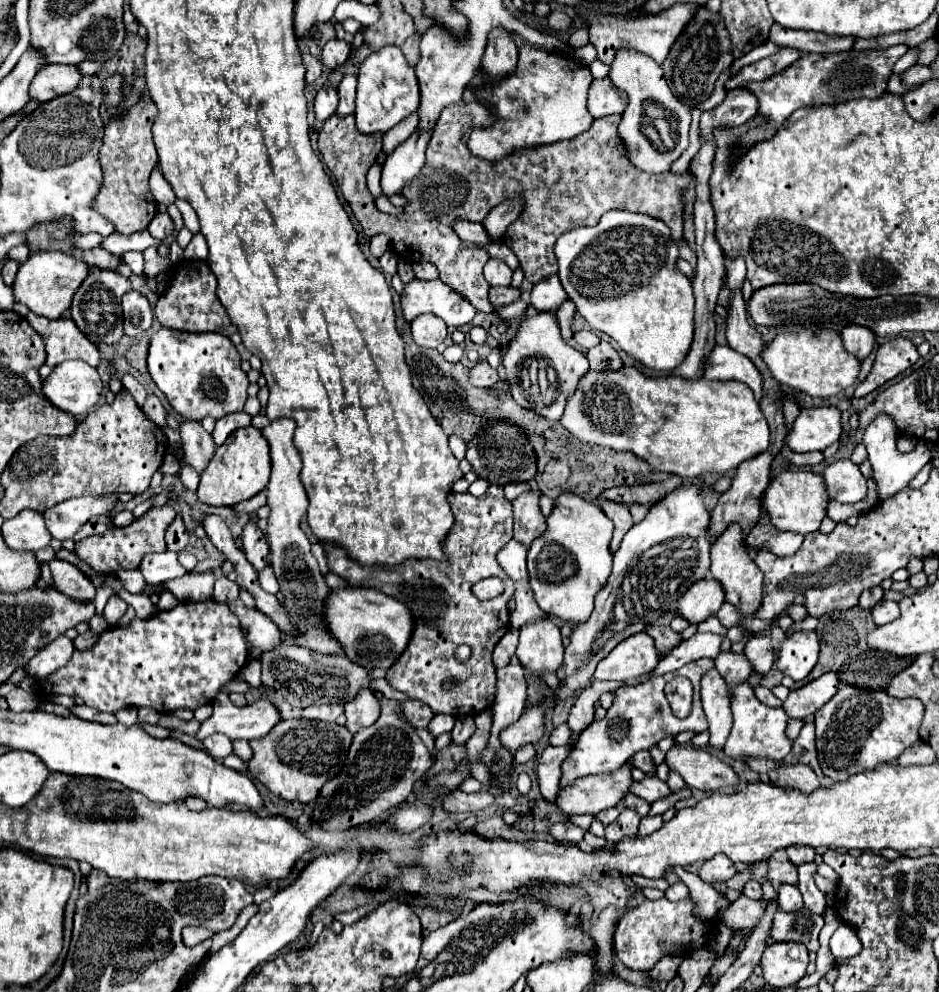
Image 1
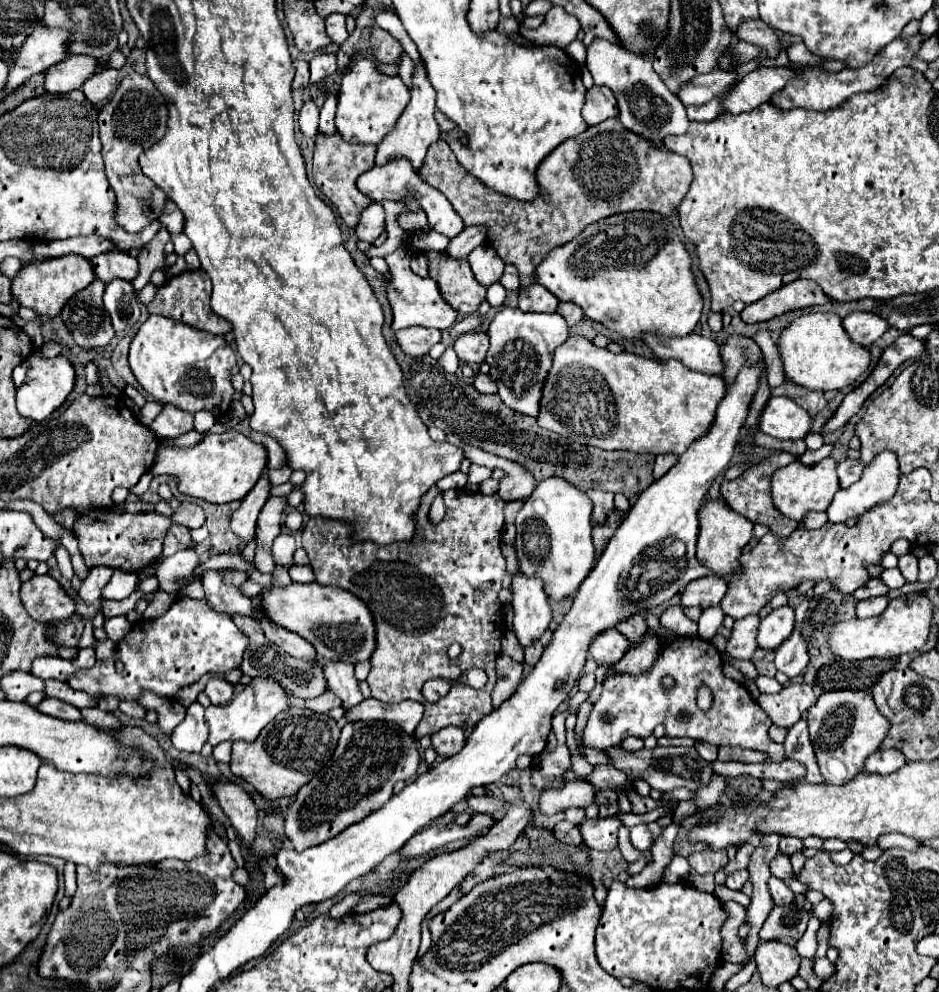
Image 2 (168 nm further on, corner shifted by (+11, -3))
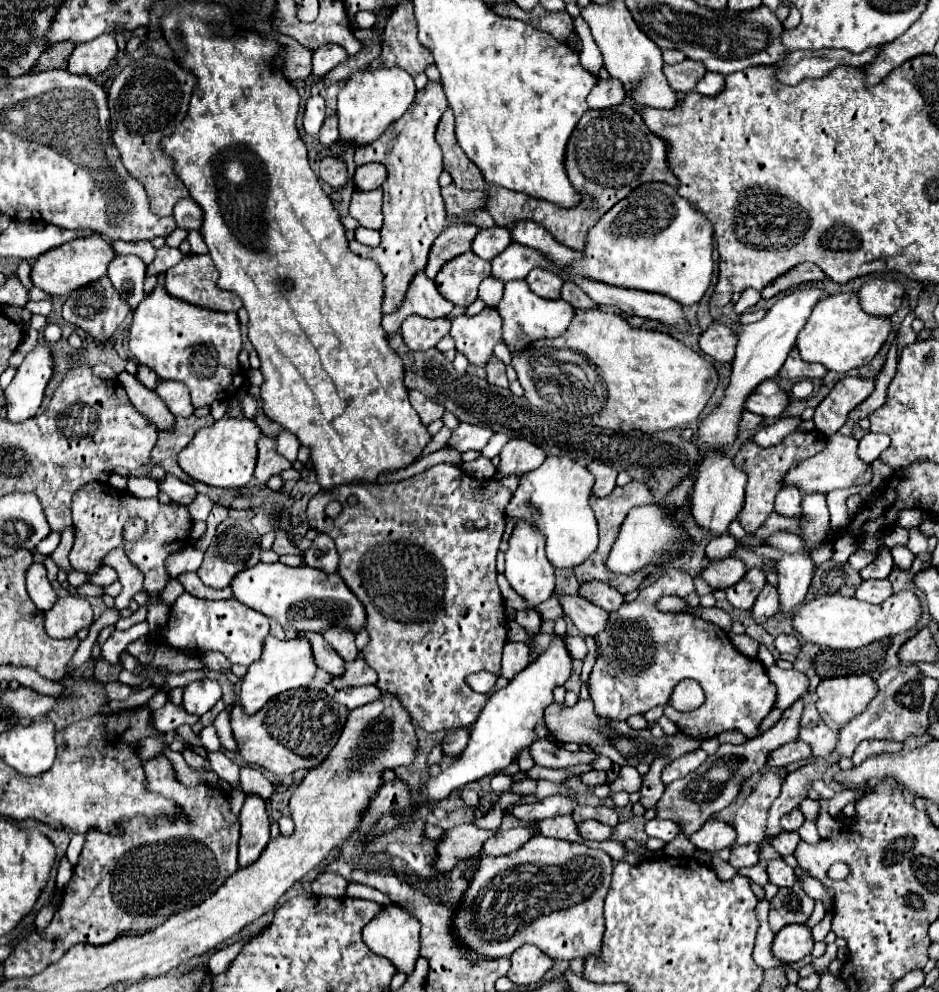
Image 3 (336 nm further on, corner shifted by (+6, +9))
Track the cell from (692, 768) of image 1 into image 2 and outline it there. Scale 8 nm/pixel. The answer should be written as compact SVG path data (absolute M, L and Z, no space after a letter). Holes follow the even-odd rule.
M655 746L653 750L643 748L643 752L633 752L631 756L623 756L621 748L613 748L611 752L607 752L607 756L611 756L613 766L627 772L627 776L631 780L641 778L645 780L651 788L657 788L659 792L671 792L675 788L687 788L691 792L697 792L701 786L711 782L713 776L713 766L709 762L705 762L693 748L661 748Z

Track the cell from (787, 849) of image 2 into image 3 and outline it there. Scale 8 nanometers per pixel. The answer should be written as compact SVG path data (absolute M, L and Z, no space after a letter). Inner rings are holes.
M794 808L792 812L788 812L788 814L784 814L784 816L780 818L782 828L784 828L784 830L788 830L788 832L798 830L798 828L802 826L802 822L804 822L804 814L800 812L800 808Z

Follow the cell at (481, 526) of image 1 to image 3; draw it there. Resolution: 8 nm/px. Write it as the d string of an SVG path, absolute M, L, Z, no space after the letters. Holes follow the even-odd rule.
M436 464L428 470L424 470L422 474L416 474L408 480L400 480L400 482L390 482L390 484L348 484L348 486L338 486L332 492L318 492L316 496L312 496L310 504L308 504L308 522L310 526L318 528L320 532L328 534L338 550L340 556L340 566L338 566L338 574L344 578L346 586L352 590L352 594L356 594L356 598L364 604L366 608L366 630L368 630L368 644L362 652L364 660L378 672L378 688L384 692L392 692L396 696L400 696L404 708L412 714L412 720L426 732L440 732L440 730L456 730L456 728L468 728L476 722L476 718L480 716L482 708L486 706L488 698L492 696L492 692L508 686L510 680L500 676L500 660L502 660L502 648L508 642L508 618L506 618L506 610L504 610L504 600L496 582L496 554L498 554L498 546L502 540L502 532L504 532L504 510L506 504L510 502L512 492L508 488L504 488L502 484L498 484L496 480L478 480L470 474L466 474L460 466L452 466L452 464ZM338 500L342 504L342 512L336 518L328 518L324 514L324 508L328 506L328 502ZM480 518L484 518L488 524L484 528L466 528L466 522L478 522ZM480 670L490 670L494 674L498 674L498 682L494 686L492 692L488 694L478 694L474 692L468 684L466 684L466 676L472 672L480 672Z

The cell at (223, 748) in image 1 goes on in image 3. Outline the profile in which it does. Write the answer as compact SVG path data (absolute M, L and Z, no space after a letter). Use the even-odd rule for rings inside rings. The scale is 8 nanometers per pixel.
M204 678L198 682L190 682L184 688L184 702L182 706L190 712L190 714L198 714L202 716L204 712L208 712L222 696L222 690L218 686L218 682Z

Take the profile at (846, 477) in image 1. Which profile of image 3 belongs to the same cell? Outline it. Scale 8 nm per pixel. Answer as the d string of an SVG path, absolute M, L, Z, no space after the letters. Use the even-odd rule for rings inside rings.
M866 432L864 438L860 440L860 446L858 446L858 454L860 458L868 460L868 462L874 462L886 448L890 446L890 440L888 440L888 434L874 434L874 432Z

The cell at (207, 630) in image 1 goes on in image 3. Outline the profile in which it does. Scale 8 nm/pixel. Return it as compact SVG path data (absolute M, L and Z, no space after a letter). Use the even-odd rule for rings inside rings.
M184 592L170 610L170 620L164 628L152 634L154 640L164 642L176 650L220 650L232 664L250 666L260 658L262 642L268 636L270 618L240 604L238 600L204 600Z

